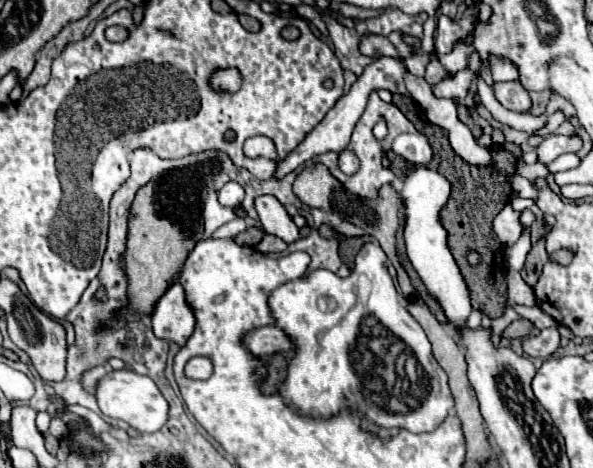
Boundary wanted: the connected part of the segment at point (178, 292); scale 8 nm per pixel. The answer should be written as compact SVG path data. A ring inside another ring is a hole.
M174 282L166 290L162 300L158 300L158 304L154 306L150 318L152 318L154 334L158 338L172 340L178 346L186 344L186 340L194 332L196 318L192 306L186 302L186 294L180 282Z

